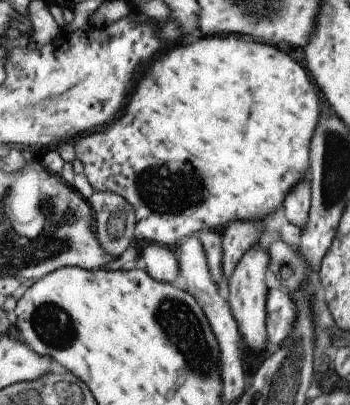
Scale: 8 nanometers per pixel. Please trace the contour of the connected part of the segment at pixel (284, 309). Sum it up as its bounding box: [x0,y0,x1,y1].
[266,288,296,346]

